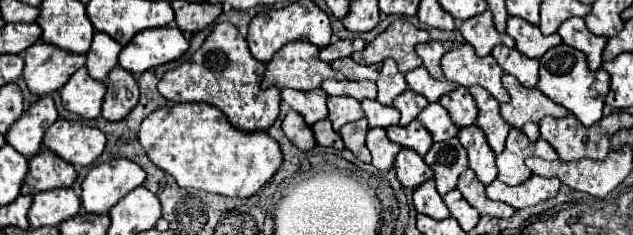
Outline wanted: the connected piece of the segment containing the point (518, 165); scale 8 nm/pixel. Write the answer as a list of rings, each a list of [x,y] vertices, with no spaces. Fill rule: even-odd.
[[[513,128],[507,136],[507,146],[501,154],[497,154],[497,178],[509,186],[521,184],[531,176],[531,170],[525,166],[525,158],[539,156],[545,160],[555,160],[557,152],[551,148],[551,144],[543,138],[537,142],[529,142],[527,136]]]

